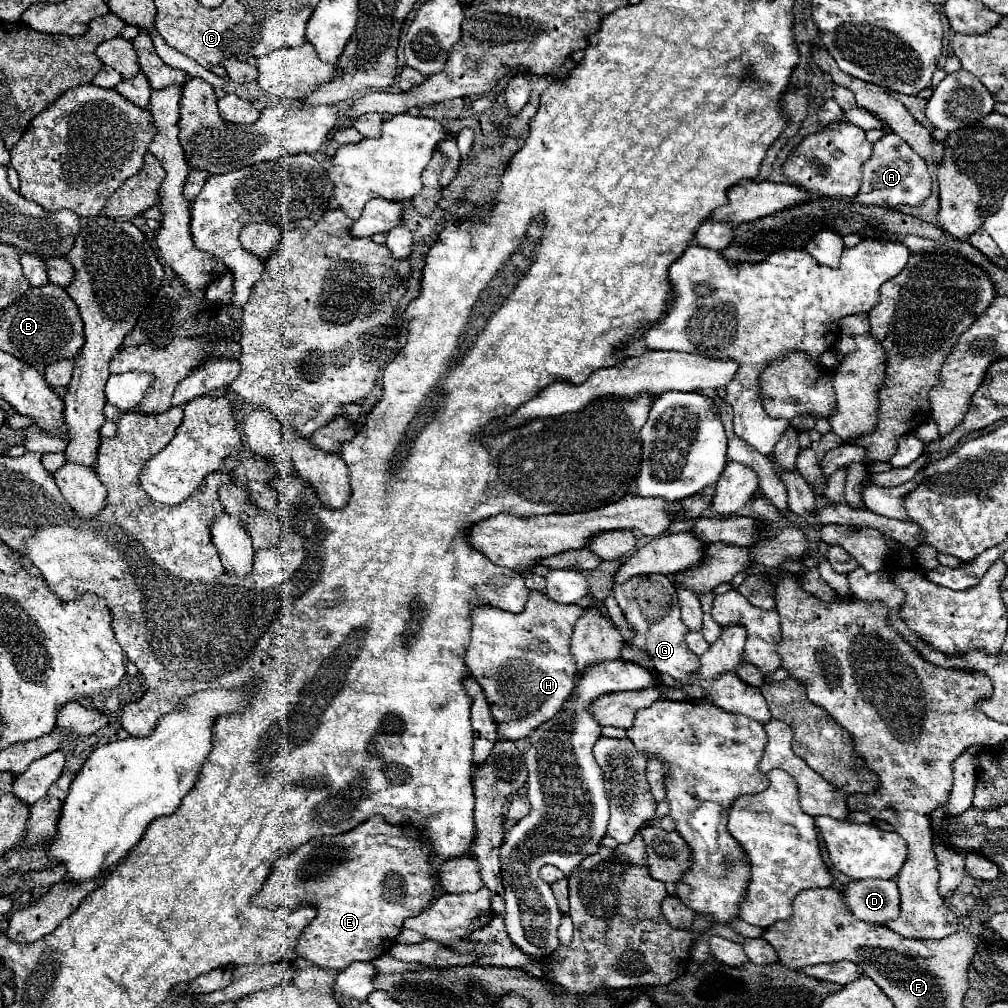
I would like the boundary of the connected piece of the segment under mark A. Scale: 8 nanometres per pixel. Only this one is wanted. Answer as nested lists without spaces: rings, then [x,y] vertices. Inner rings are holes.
[[[886,132],[878,142],[872,144],[872,156],[862,164],[862,188],[856,196],[856,202],[864,206],[884,206],[884,208],[898,208],[898,206],[920,206],[932,194],[932,176],[928,164],[916,156],[916,152],[900,140],[900,136]]]

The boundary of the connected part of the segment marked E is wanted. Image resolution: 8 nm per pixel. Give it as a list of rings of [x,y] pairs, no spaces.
[[[378,814],[350,832],[336,836],[316,836],[288,856],[280,858],[264,882],[264,888],[252,896],[250,902],[258,908],[312,906],[316,910],[316,918],[302,930],[298,938],[298,956],[310,960],[318,968],[340,972],[352,962],[372,962],[376,956],[390,952],[404,920],[420,914],[426,906],[430,906],[434,898],[434,882],[430,872],[430,848],[420,842],[410,842],[402,834],[400,826],[388,824]]]

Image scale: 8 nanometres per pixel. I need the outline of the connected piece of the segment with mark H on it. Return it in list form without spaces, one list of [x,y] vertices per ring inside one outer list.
[[[530,592],[524,612],[512,614],[500,610],[490,604],[480,604],[472,610],[472,636],[470,646],[466,650],[466,666],[478,684],[484,688],[486,700],[490,704],[492,716],[498,722],[498,734],[508,740],[528,738],[540,724],[550,720],[562,704],[570,698],[576,686],[576,664],[568,644],[574,630],[576,620],[586,612],[586,608],[578,604],[556,604],[544,592]]]

